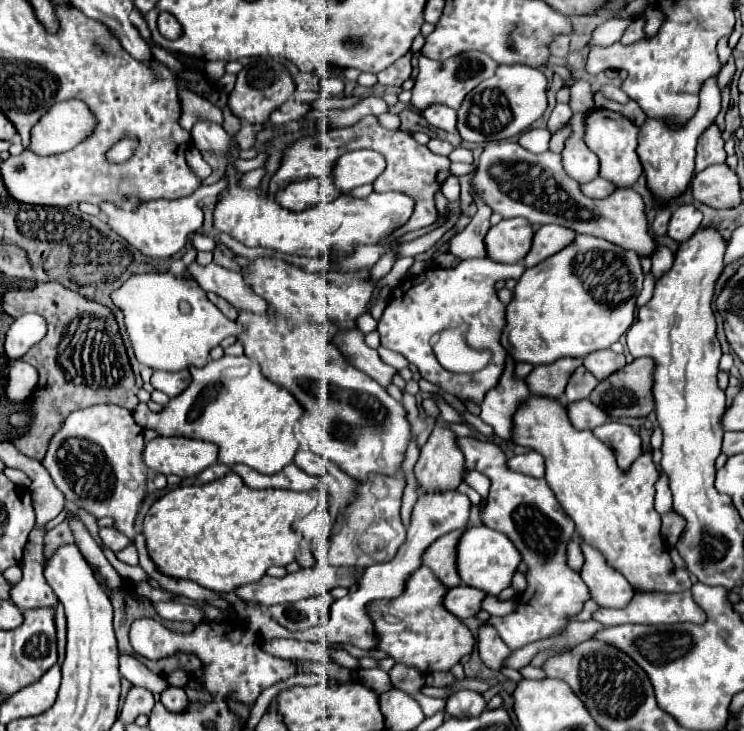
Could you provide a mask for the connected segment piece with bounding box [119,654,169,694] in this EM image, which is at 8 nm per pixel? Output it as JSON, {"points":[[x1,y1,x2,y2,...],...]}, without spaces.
{"points":[[121,654,119,656,119,666,121,666,121,674,133,684,133,686,141,686,147,688,151,692,161,694,165,688,169,688,169,682,157,674,153,674,151,670,147,670,139,660]]}

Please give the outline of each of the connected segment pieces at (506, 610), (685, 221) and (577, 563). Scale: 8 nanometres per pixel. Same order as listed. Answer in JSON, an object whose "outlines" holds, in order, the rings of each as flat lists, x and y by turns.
{"outlines":[[[487,595,481,605,482,610,487,611,491,616,505,616,512,613,516,607,516,598,501,601,498,597,491,595]],[[681,204,671,214,667,236,673,238,675,242,685,242,695,234,699,224,701,224,701,212,695,206]],[[571,538,569,540,569,546,567,546,567,566,573,568,573,570,577,570,577,572,583,566,583,554,581,554,581,548,579,548,577,538]]]}

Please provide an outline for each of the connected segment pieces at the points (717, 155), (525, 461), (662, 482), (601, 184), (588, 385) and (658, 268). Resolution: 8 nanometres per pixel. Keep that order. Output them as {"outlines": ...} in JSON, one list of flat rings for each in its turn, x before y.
{"outlines":[[[713,122,699,138,699,144,697,144,697,172,705,170,707,166,713,166,713,164,721,164,725,162,727,154,723,150,723,144,725,140,721,138,721,130,719,126]],[[527,452,521,456,515,456,509,460,509,468,519,470,523,474,535,476,535,478,543,478,545,476,545,464,543,464,543,456,539,452]],[[661,474,661,478,659,478,659,482,655,484,655,488,657,488,655,510,657,510,659,514,671,512,673,506,671,506,671,494,669,494,669,486,667,486,667,476,665,476,665,474]],[[595,178,583,184,583,194,589,198,607,198,609,194,613,194,613,190,617,190,617,186,613,186,613,182,605,178]],[[579,366,573,372,573,376,571,376,569,384,567,384,567,390,565,390,567,402,579,402,583,398,589,398,589,394,593,392,593,388,597,384,599,384,599,380,593,374,589,374,583,366]],[[657,244,653,252,655,252,655,254,651,254,651,262,653,262,651,272,655,274,655,278,659,278,663,272,667,272,667,270,671,268,673,252,671,252,667,246,661,246,661,244]]]}

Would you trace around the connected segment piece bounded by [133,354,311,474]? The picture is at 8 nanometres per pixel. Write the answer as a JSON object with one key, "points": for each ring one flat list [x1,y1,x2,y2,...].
{"points":[[225,354,219,360,209,360,207,366,203,368,191,366,189,372,193,380,183,394,171,398,169,404,159,414,151,412,147,404,137,404,137,408,133,410,135,422,143,428,157,430,161,436,185,436,185,438,199,438,199,440,215,442,219,446,219,462,227,464,229,468,235,464,247,464,261,474,277,474,287,464,291,464,297,452,297,445,303,450,311,450,300,428,298,428,298,437,295,432,293,436,293,426,305,414,303,406,289,394,289,390,285,390,283,386,277,386,275,382,269,382,261,374,261,366,253,358,245,354,243,356]]}

